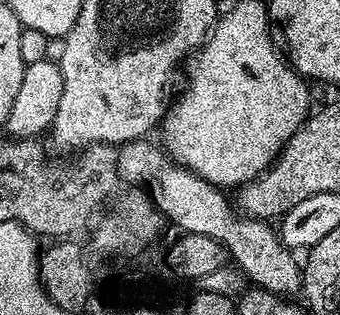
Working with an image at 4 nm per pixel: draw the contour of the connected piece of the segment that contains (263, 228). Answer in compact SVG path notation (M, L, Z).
M137 138L131 142L121 143L117 147L118 152L118 177L123 183L126 182L150 182L149 193L155 199L170 198L178 190L178 199L175 202L170 202L164 209L164 218L167 223L175 222L179 227L179 231L187 234L199 234L200 236L212 236L216 241L221 242L226 247L227 255L251 278L253 285L259 290L267 290L273 294L283 296L297 295L302 288L302 266L296 259L295 251L282 243L279 231L274 230L269 221L260 218L248 218L243 216L230 202L225 198L223 191L219 187L211 185L203 178L199 178L197 174L192 174L187 170L179 168L171 163L169 157L157 145L156 147L146 138Z

